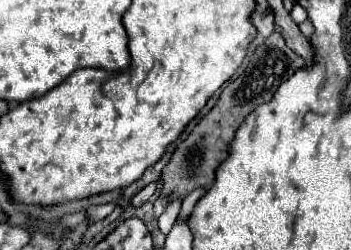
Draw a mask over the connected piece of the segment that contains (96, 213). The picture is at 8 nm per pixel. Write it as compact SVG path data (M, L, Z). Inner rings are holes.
M109 203L109 205L93 205L93 207L87 207L87 209L85 209L85 213L87 213L89 223L95 223L95 221L105 219L113 209L115 209L115 205L113 205L113 203Z

